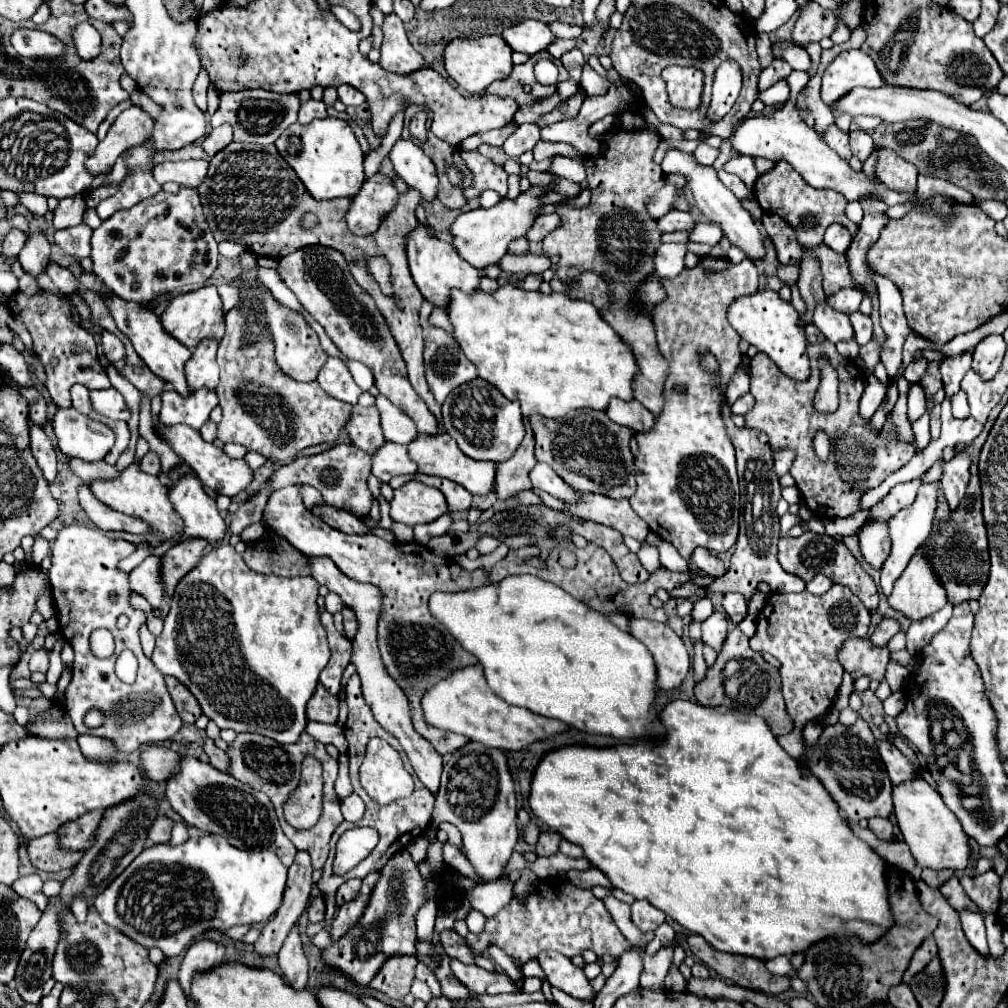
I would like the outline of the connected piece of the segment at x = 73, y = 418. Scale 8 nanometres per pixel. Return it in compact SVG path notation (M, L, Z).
M57 408L51 426L61 452L87 462L103 460L115 440L115 434L107 424L93 420L75 408Z

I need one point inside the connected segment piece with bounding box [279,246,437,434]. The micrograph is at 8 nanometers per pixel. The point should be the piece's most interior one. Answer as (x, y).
(318, 275)

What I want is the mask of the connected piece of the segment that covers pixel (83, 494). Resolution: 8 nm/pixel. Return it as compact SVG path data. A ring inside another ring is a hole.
M83 484L79 488L79 500L81 500L83 510L91 518L91 522L95 526L99 526L101 530L125 530L125 532L133 532L133 534L149 534L151 532L151 526L145 520L115 512L109 506L103 506L103 502L99 502L91 494L91 490L87 490L87 484Z

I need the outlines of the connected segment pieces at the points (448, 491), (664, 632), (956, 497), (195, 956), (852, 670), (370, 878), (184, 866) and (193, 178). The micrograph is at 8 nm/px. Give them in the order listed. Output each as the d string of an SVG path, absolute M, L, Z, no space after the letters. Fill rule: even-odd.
M415 474L413 476L415 480L421 480L423 484L427 486L435 486L443 492L443 496L447 498L447 504L449 504L449 510L455 512L455 510L465 510L465 508L471 508L471 492L467 492L463 486L459 486L457 482L451 482L451 480L443 480L443 478L437 478L437 476L421 476L421 474Z
M631 618L629 632L647 646L657 666L657 686L677 688L689 670L689 652L681 638L663 622Z
M957 454L951 462L943 462L943 458L937 460L937 464L943 466L943 474L941 474L941 486L945 492L945 498L951 506L951 510L955 510L961 502L961 498L965 496L965 488L969 484L969 458L965 454Z
M199 940L195 942L183 962L181 962L181 970L179 970L179 982L187 994L189 986L191 986L191 978L195 972L199 970L205 970L205 968L211 968L211 966L217 966L225 956L225 946L223 944L217 944L213 940Z
M869 636L849 638L839 648L839 664L843 670L851 674L853 680L867 676L870 680L881 681L884 678L886 666L890 659L887 646L879 648L871 642Z
M381 872L367 874L367 878L363 878L363 884L361 884L361 890L359 890L357 898L343 904L343 906L339 906L337 916L335 916L333 924L331 924L331 936L335 940L345 936L359 922L359 918L363 916L363 912L365 912L365 908L369 904L371 892L375 890L375 884L379 882L379 878L381 878Z
M203 834L201 840L189 838L179 846L153 844L145 848L135 862L119 874L105 890L95 898L95 910L115 930L127 934L131 940L145 948L159 948L165 956L179 956L193 938L217 928L227 930L237 924L261 924L267 922L283 898L287 880L287 866L271 852L245 852L231 846L219 834Z
M185 160L185 162L165 162L153 168L153 176L159 184L177 182L187 188L197 188L207 174L207 160Z

